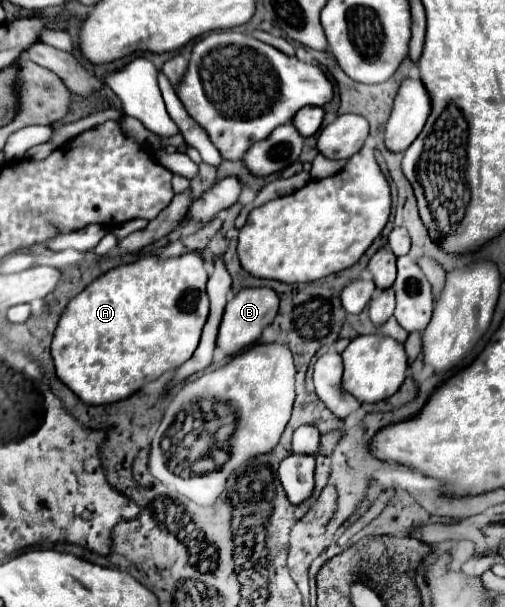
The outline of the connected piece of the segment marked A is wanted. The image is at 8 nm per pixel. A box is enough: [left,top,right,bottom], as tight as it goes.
[52,252,208,404]

